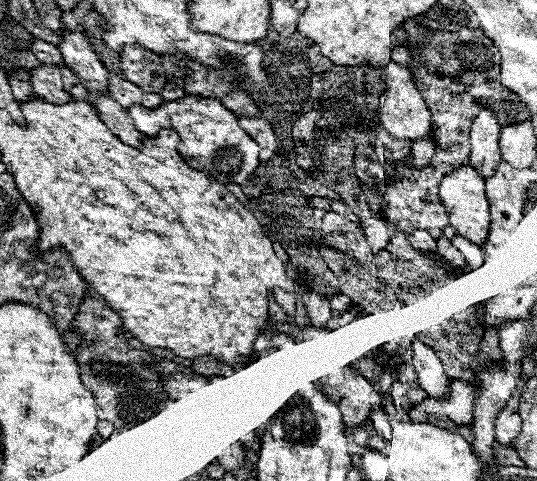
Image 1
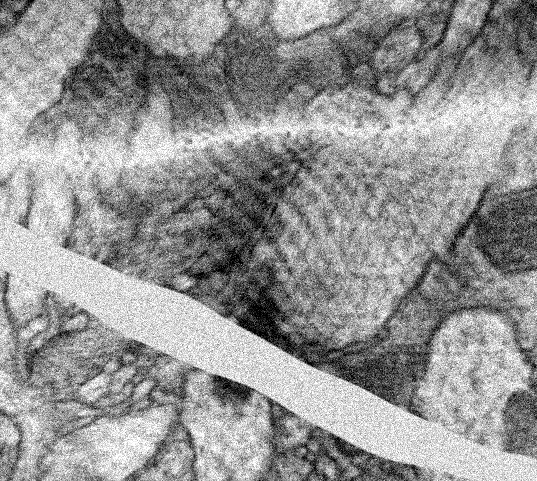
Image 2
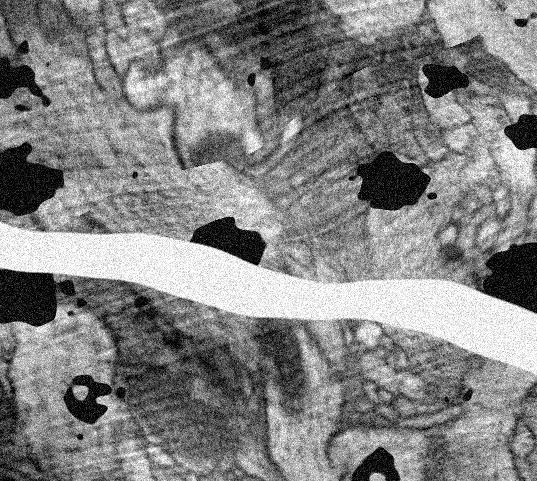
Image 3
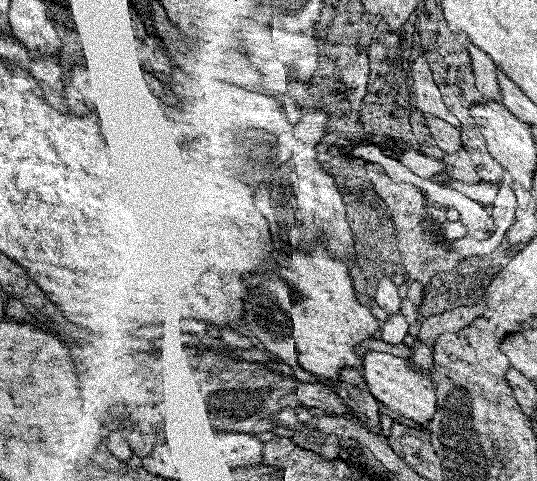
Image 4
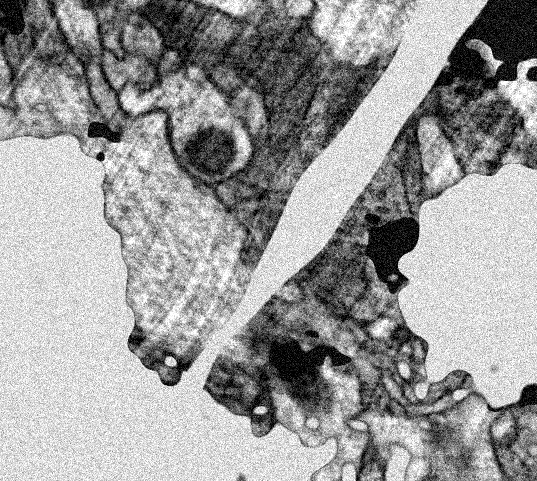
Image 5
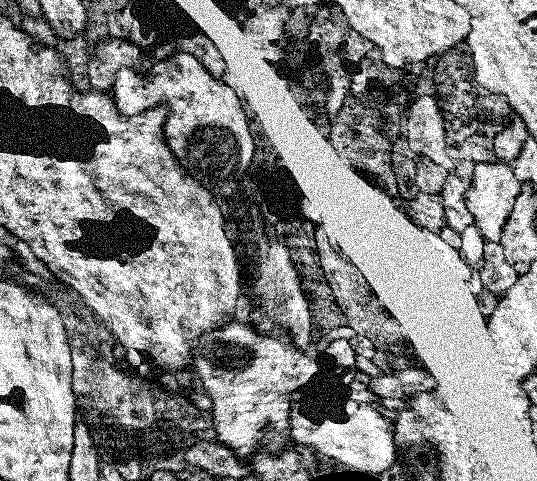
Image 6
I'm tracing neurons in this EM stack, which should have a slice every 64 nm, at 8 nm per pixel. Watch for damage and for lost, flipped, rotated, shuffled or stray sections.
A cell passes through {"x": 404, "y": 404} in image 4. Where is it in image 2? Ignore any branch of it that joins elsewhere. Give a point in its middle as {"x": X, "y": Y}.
{"x": 112, "y": 447}

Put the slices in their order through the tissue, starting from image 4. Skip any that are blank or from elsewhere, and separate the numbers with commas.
4, 6, 3, 5, 2, 1

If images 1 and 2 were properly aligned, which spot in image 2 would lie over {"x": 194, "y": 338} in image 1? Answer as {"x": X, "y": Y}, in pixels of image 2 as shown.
{"x": 329, "y": 333}

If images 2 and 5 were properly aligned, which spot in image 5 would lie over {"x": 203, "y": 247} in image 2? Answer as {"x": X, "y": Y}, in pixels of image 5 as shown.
{"x": 367, "y": 290}

